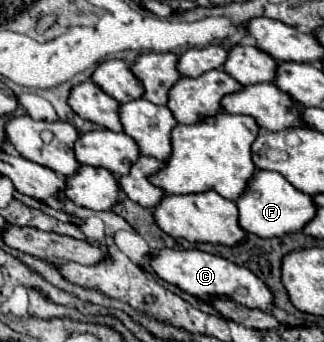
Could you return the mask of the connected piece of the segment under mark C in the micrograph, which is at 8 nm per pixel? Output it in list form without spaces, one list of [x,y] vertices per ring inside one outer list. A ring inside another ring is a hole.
[[[163,249],[159,255],[153,257],[151,265],[161,279],[177,285],[181,291],[187,291],[189,295],[193,295],[197,299],[223,297],[223,299],[241,303],[249,309],[261,309],[267,313],[273,307],[273,293],[269,291],[269,287],[265,287],[265,283],[261,283],[261,279],[257,279],[257,275],[253,275],[247,267],[237,267],[235,263],[231,263],[223,257],[209,255],[209,253],[203,253],[197,249],[193,249],[193,251]]]

